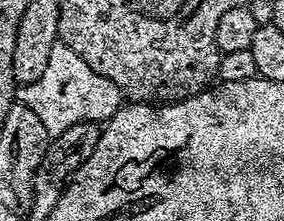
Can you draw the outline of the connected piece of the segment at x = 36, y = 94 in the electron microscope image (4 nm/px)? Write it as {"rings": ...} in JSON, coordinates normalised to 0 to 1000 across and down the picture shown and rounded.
{"rings":[[[208,199],[180,217],[180,271],[165,271],[151,344],[70,394],[67,457],[151,543],[151,579],[165,579],[176,615],[197,615],[250,579],[250,561],[380,552],[426,493],[433,430],[419,394],[377,362],[377,344],[349,344],[292,253],[264,253],[250,217]]]}

